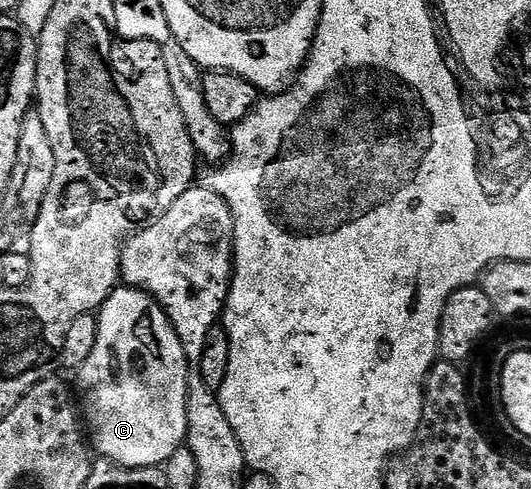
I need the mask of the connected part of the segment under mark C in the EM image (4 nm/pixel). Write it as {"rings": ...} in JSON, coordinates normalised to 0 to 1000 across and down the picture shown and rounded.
{"rings":[[[235,583],[217,587],[215,597],[203,605],[200,618],[192,622],[183,638],[183,648],[181,714],[173,714],[173,730],[166,730],[166,738],[158,738],[158,746],[149,751],[143,761],[147,791],[154,798],[151,832],[158,843],[168,888],[173,892],[175,920],[183,928],[185,922],[192,928],[186,933],[198,935],[202,941],[232,955],[305,955],[316,943],[316,935],[324,935],[324,926],[331,926],[331,918],[345,914],[350,904],[350,824],[358,808],[354,804],[358,800],[358,767],[362,775],[362,753],[347,730],[347,710],[339,706],[339,689],[331,689],[331,673],[324,673],[324,665],[316,656],[305,626],[277,595],[260,595],[252,587]]]}

